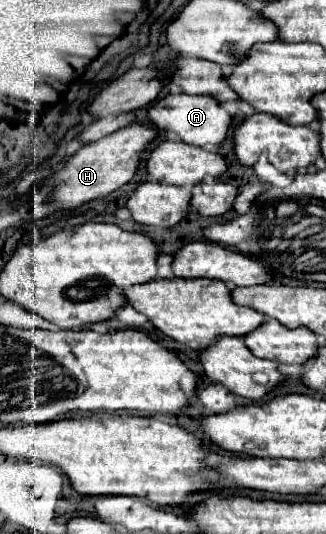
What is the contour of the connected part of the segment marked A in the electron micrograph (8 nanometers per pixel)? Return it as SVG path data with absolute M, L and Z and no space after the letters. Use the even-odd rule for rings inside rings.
M168 94L148 106L148 120L154 128L162 132L174 132L182 142L192 146L218 146L232 124L232 116L218 106L218 102L210 96L190 96L190 94Z

